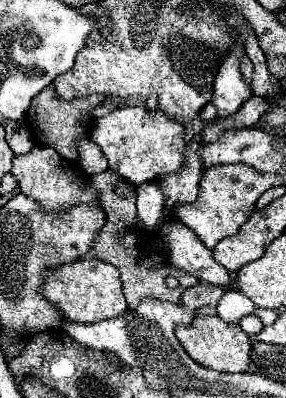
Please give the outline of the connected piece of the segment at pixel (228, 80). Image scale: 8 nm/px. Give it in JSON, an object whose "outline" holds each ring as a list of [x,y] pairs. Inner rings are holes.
{"outline":[[[240,42],[240,46],[236,46],[236,50],[232,50],[228,58],[224,58],[218,70],[218,76],[214,82],[214,96],[212,96],[212,102],[218,108],[218,116],[234,114],[252,96],[252,90],[244,82],[240,72],[240,64],[244,56],[246,52]]]}

